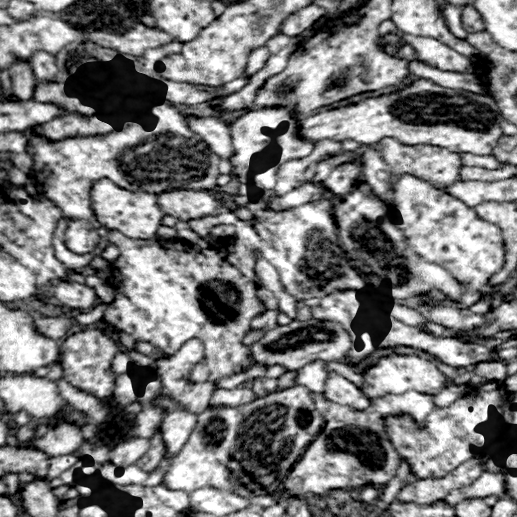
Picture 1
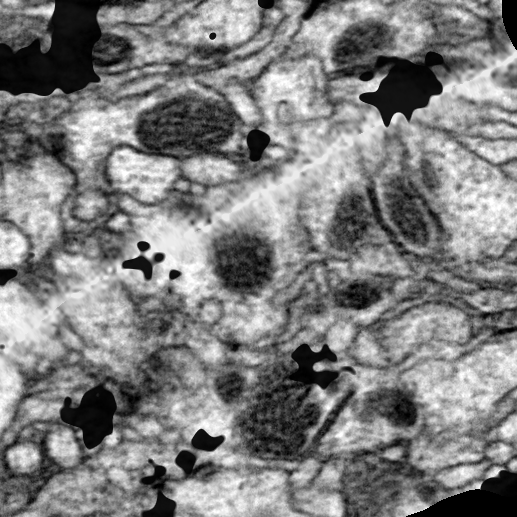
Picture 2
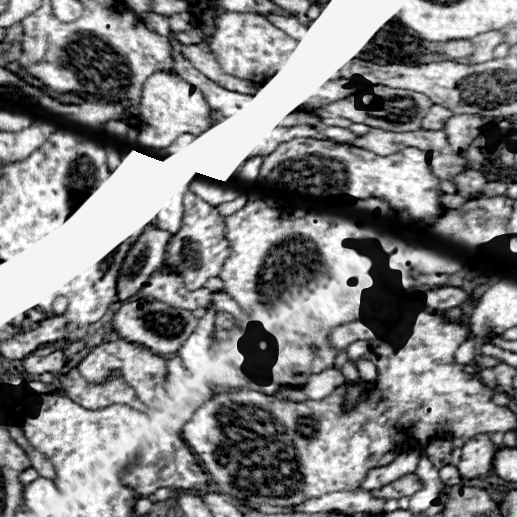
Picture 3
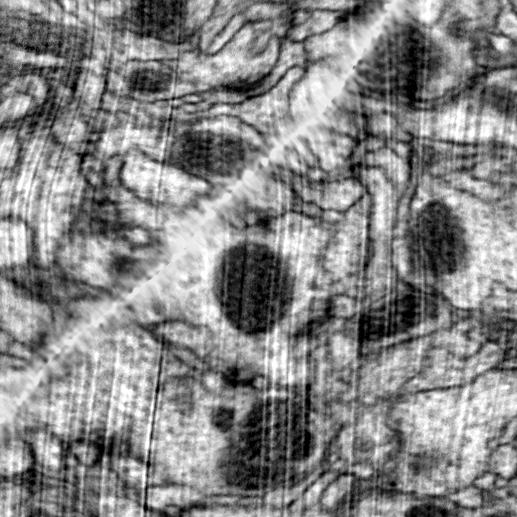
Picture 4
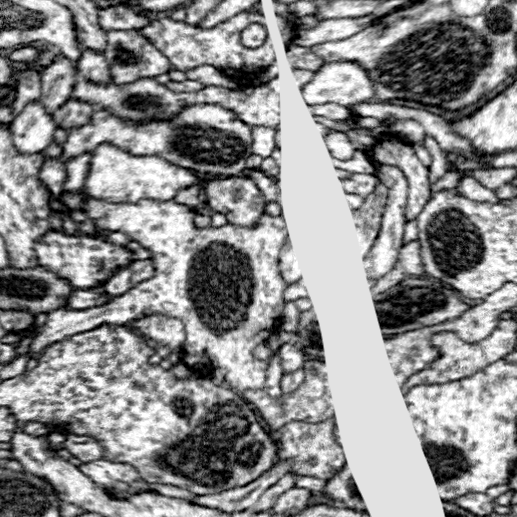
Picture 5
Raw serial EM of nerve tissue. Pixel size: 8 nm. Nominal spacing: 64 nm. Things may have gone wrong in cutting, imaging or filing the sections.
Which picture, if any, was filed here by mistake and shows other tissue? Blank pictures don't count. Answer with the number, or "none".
none

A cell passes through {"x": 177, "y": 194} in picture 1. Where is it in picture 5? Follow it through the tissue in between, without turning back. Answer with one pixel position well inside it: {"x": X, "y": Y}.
{"x": 241, "y": 202}

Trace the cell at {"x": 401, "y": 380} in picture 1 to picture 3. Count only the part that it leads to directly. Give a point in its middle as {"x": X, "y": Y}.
{"x": 147, "y": 373}

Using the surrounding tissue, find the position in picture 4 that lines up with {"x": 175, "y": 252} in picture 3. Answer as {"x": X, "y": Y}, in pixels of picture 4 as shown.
{"x": 375, "y": 252}

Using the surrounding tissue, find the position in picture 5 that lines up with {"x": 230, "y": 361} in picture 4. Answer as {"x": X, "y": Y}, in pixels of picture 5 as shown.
{"x": 197, "y": 355}

